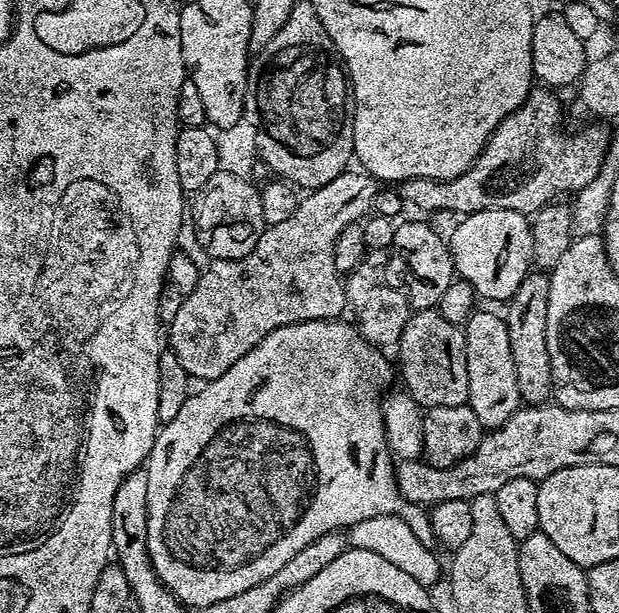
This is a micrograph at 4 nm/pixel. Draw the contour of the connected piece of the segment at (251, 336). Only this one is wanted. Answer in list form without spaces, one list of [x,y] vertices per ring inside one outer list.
[[[358,172],[341,173],[332,179],[332,183],[309,190],[299,200],[296,211],[292,211],[289,219],[263,229],[256,247],[252,247],[248,255],[231,261],[211,260],[201,270],[199,282],[190,294],[183,296],[179,313],[168,326],[168,347],[176,359],[180,359],[186,373],[214,381],[224,375],[224,371],[228,371],[236,359],[248,355],[248,351],[252,351],[252,347],[272,331],[301,321],[332,321],[347,312],[346,287],[336,271],[332,247],[336,247],[336,238],[344,227],[361,222],[371,212],[370,204],[380,188],[379,182],[369,173]]]

